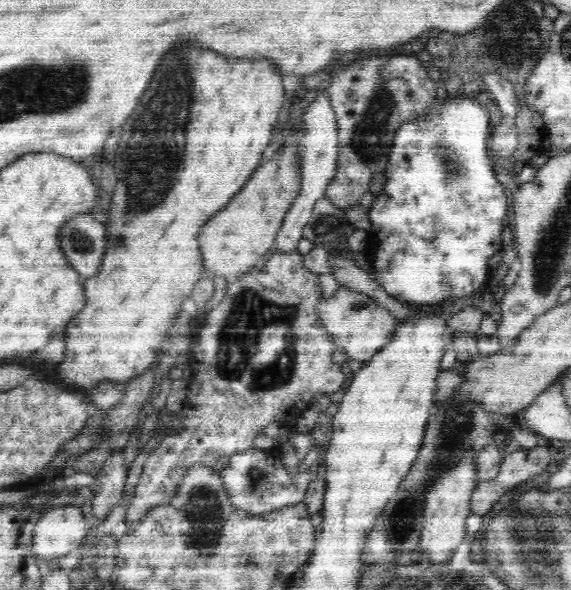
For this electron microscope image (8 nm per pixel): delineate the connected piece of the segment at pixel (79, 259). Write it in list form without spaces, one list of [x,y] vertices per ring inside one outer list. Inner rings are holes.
[[[90,213],[81,214],[61,227],[59,235],[67,262],[81,279],[89,279],[99,273],[107,251],[107,233],[103,224],[98,223]]]

